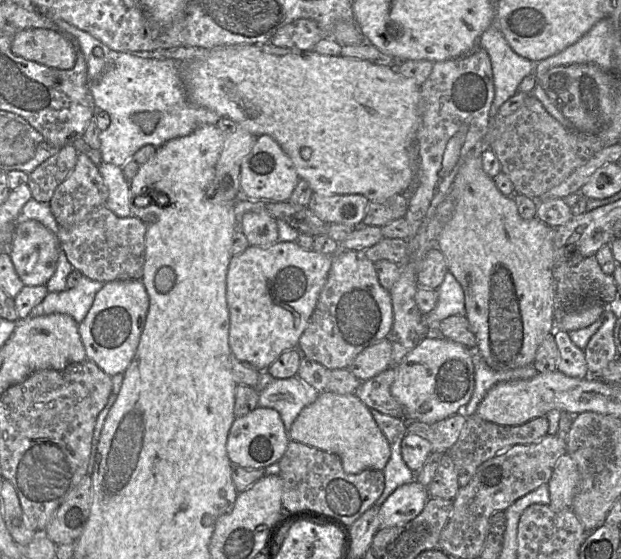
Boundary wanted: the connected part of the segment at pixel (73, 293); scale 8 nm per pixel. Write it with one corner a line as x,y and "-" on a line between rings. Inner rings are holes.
81,276
74,288
61,292
48,292
43,301
30,311
26,319
59,313
69,315
79,324
86,317
95,295
104,284

